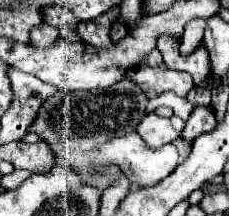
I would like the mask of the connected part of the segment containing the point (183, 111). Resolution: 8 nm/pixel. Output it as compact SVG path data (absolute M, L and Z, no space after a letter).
M164 92L164 94L160 94L160 96L156 96L156 98L152 98L150 102L148 102L148 114L150 112L154 112L158 106L166 106L172 109L174 115L182 118L182 120L187 121L190 112L194 110L194 106L186 100L186 98L180 98L180 96L176 96L176 94L170 94L170 92Z

